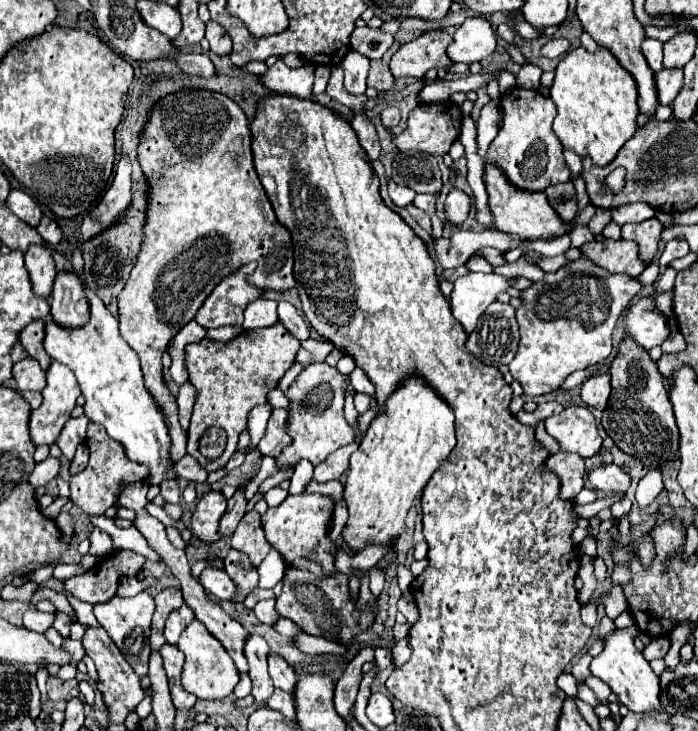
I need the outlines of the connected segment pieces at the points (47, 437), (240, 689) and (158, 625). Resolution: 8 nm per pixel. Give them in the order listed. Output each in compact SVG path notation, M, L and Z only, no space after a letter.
M53 361L47 369L47 385L43 389L43 405L31 411L31 441L35 445L51 445L63 425L69 421L69 413L75 407L75 399L81 395L73 371Z
M241 673L241 681L237 683L237 687L235 687L233 693L235 693L239 699L243 699L243 697L247 697L247 695L251 693L251 679L249 679L247 673Z
M167 587L161 593L155 595L155 615L153 615L151 627L161 631L165 625L165 619L171 611L179 609L183 605L183 597L181 597L181 589L179 587Z

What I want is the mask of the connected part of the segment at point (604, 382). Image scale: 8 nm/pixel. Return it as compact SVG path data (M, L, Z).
M593 375L581 385L581 401L599 411L603 411L607 407L609 393L611 393L609 375Z

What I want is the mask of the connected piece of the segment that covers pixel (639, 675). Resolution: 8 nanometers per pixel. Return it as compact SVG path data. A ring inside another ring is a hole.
M627 627L627 629L617 629L609 637L605 637L603 639L605 649L599 657L595 657L591 661L589 669L595 677L599 677L601 681L605 681L611 687L611 691L617 695L617 701L621 705L625 705L633 713L649 715L653 711L661 711L661 703L659 703L661 687L659 687L659 677L653 673L649 663L643 659L641 651L637 651L633 645L633 639L637 635L639 633L635 627Z

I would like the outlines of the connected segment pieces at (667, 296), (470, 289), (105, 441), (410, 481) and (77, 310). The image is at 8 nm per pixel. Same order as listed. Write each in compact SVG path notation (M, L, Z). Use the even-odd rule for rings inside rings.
M663 293L661 297L657 297L657 307L661 307L661 311L671 317L673 315L673 293Z
M467 273L455 281L451 293L453 317L463 325L465 333L471 333L483 311L495 301L497 293L509 287L509 279L489 273Z
M89 423L87 425L85 445L89 447L89 465L83 471L70 478L70 500L85 511L85 513L103 515L109 507L113 507L117 503L117 499L121 495L121 489L127 483L145 481L149 471L145 469L145 465L137 465L137 463L129 461L125 457L123 445L119 441L113 441L105 433L105 429L101 425L97 425L97 423ZM117 487L119 487L119 491L117 491Z
M405 379L405 383L387 399L385 411L377 413L363 435L359 449L350 457L343 491L349 519L341 535L353 553L359 553L369 545L387 545L387 555L377 563L381 571L387 571L397 559L395 543L405 531L407 511L455 445L453 421L453 411L445 401L437 399L423 379Z
M73 269L57 273L49 303L51 303L51 317L59 325L77 327L89 319L85 287Z

